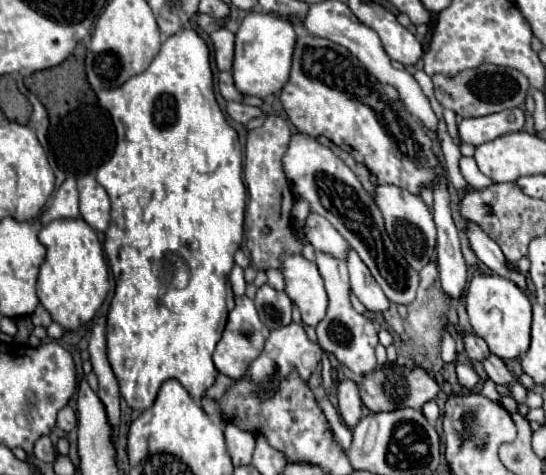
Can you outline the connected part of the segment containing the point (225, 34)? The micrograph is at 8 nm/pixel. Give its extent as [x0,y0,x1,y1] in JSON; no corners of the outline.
[212,29,234,71]

